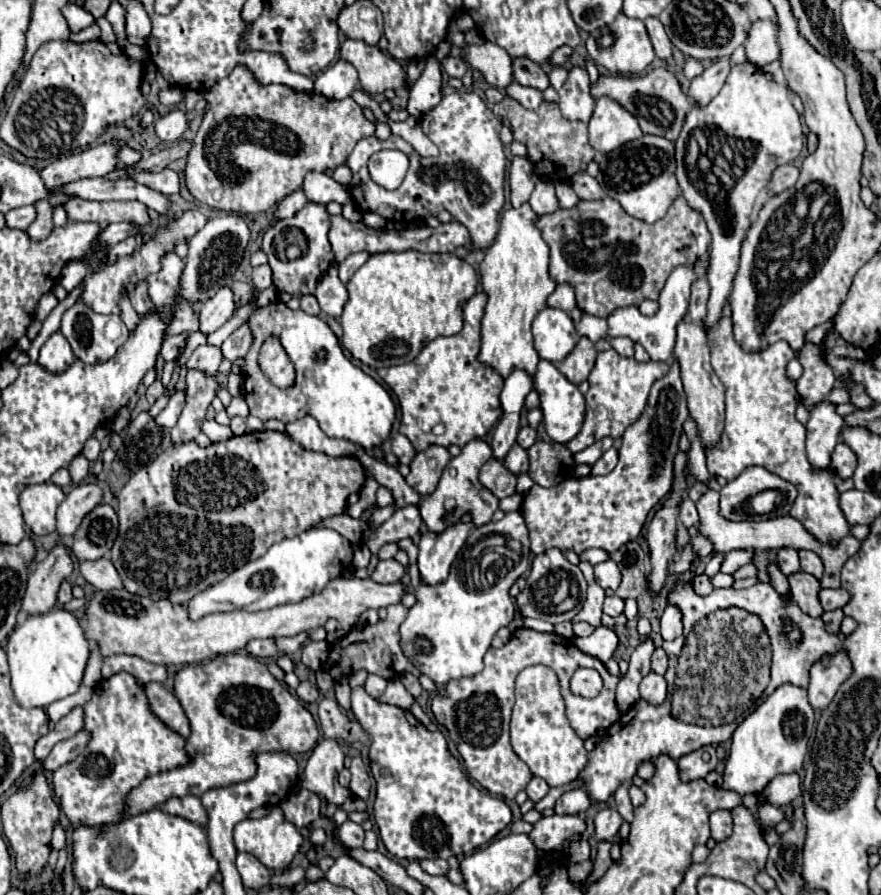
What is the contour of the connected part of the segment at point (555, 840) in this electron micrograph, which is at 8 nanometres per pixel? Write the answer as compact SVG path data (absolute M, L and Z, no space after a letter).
M553 814L553 816L541 818L533 826L529 838L533 840L533 844L537 848L553 852L553 850L557 850L557 846L563 840L571 838L573 834L583 834L585 830L587 830L587 824L585 824L583 818L579 818L575 814L573 816L571 814L563 814L563 816Z

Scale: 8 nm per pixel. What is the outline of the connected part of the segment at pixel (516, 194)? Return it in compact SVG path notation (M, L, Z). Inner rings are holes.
M513 158L511 168L509 168L509 184L511 184L511 204L521 206L523 202L529 200L531 192L535 190L539 178L535 178L531 164L527 158Z

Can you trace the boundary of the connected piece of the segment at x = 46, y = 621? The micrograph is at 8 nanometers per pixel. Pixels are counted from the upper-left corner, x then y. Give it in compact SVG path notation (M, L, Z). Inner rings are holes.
M63 608L47 614L29 616L7 642L7 658L11 670L11 688L23 708L45 708L55 700L75 694L83 680L83 670L89 660L89 640L79 620Z

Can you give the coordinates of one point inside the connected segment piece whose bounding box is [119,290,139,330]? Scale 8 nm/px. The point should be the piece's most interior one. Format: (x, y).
(128, 315)

